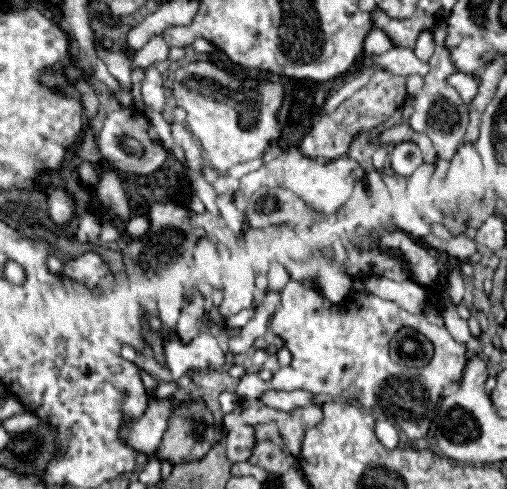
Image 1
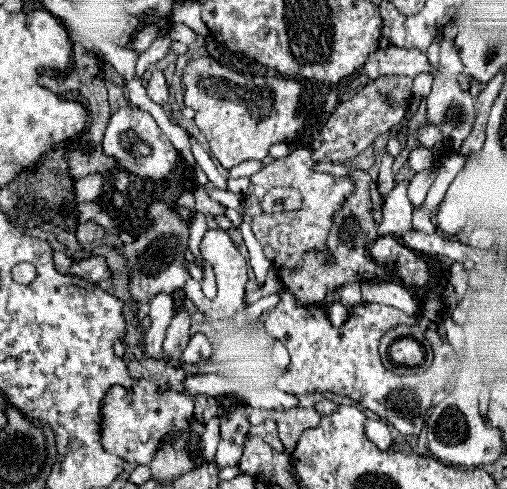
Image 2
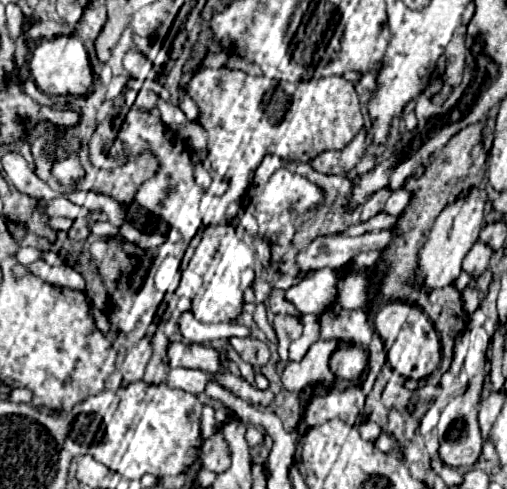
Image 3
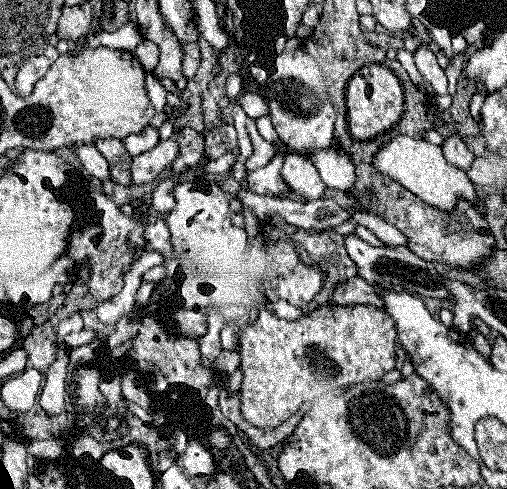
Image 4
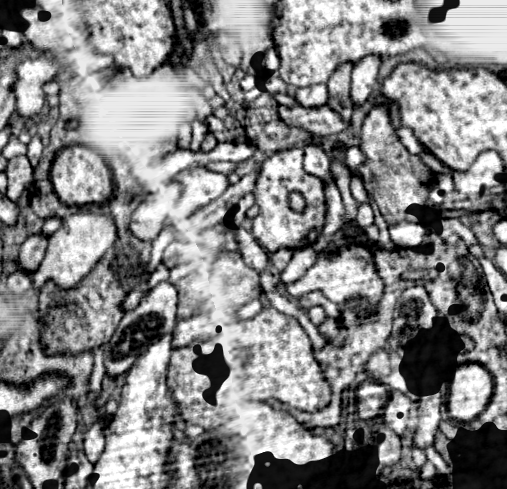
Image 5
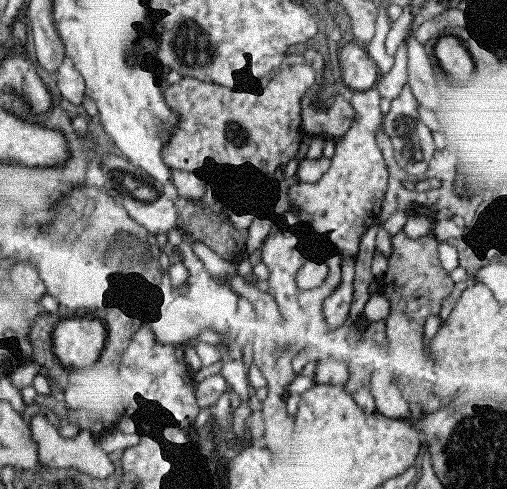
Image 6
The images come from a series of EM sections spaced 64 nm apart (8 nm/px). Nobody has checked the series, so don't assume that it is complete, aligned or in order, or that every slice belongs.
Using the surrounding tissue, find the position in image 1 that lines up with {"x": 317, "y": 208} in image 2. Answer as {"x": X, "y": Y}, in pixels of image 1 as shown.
{"x": 310, "y": 212}

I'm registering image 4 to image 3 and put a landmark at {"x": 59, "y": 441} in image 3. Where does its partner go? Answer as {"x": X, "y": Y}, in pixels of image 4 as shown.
{"x": 6, "y": 119}

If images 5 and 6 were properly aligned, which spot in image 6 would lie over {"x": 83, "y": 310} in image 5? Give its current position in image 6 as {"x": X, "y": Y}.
{"x": 80, "y": 213}

